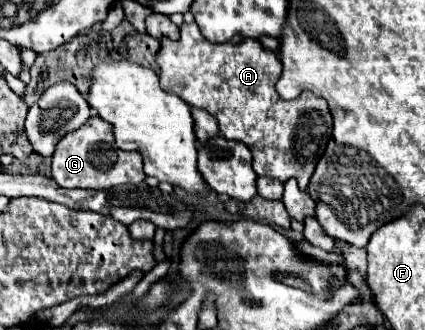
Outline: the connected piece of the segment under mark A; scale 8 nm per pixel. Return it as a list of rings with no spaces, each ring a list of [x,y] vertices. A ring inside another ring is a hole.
[[[193,22],[181,26],[181,38],[177,42],[169,38],[161,40],[161,48],[155,56],[155,62],[161,70],[161,88],[171,94],[177,94],[189,106],[203,108],[209,114],[213,114],[219,122],[221,134],[227,140],[239,140],[253,152],[253,170],[259,176],[269,176],[281,182],[295,178],[299,182],[299,188],[307,190],[307,184],[321,158],[321,150],[325,152],[325,146],[331,138],[333,118],[329,114],[327,102],[323,98],[313,96],[311,92],[303,92],[297,100],[283,100],[279,96],[275,90],[275,82],[281,75],[282,63],[275,52],[263,48],[263,44],[253,38],[233,38],[233,42],[213,44],[207,38],[203,38],[197,24]]]

